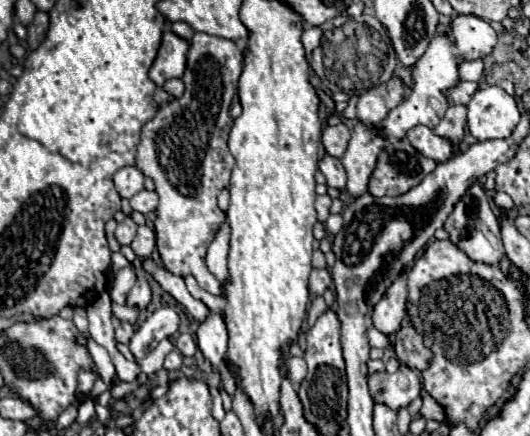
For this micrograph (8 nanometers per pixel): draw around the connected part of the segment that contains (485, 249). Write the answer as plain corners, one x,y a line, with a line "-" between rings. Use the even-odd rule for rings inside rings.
473,183
467,193
457,201
451,215
447,217
443,229
449,233
449,241
457,245
471,261
485,265
499,265
505,257
505,249
501,243
501,229
497,225
497,215
493,213
485,189
479,183

